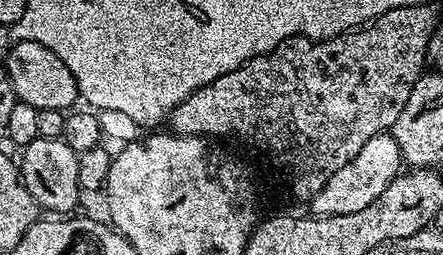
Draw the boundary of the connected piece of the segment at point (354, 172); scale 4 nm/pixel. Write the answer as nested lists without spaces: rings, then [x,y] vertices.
[[[386,131],[378,133],[309,200],[309,212],[317,217],[334,217],[336,214],[351,214],[363,210],[401,174],[403,165],[402,152],[393,134]]]

